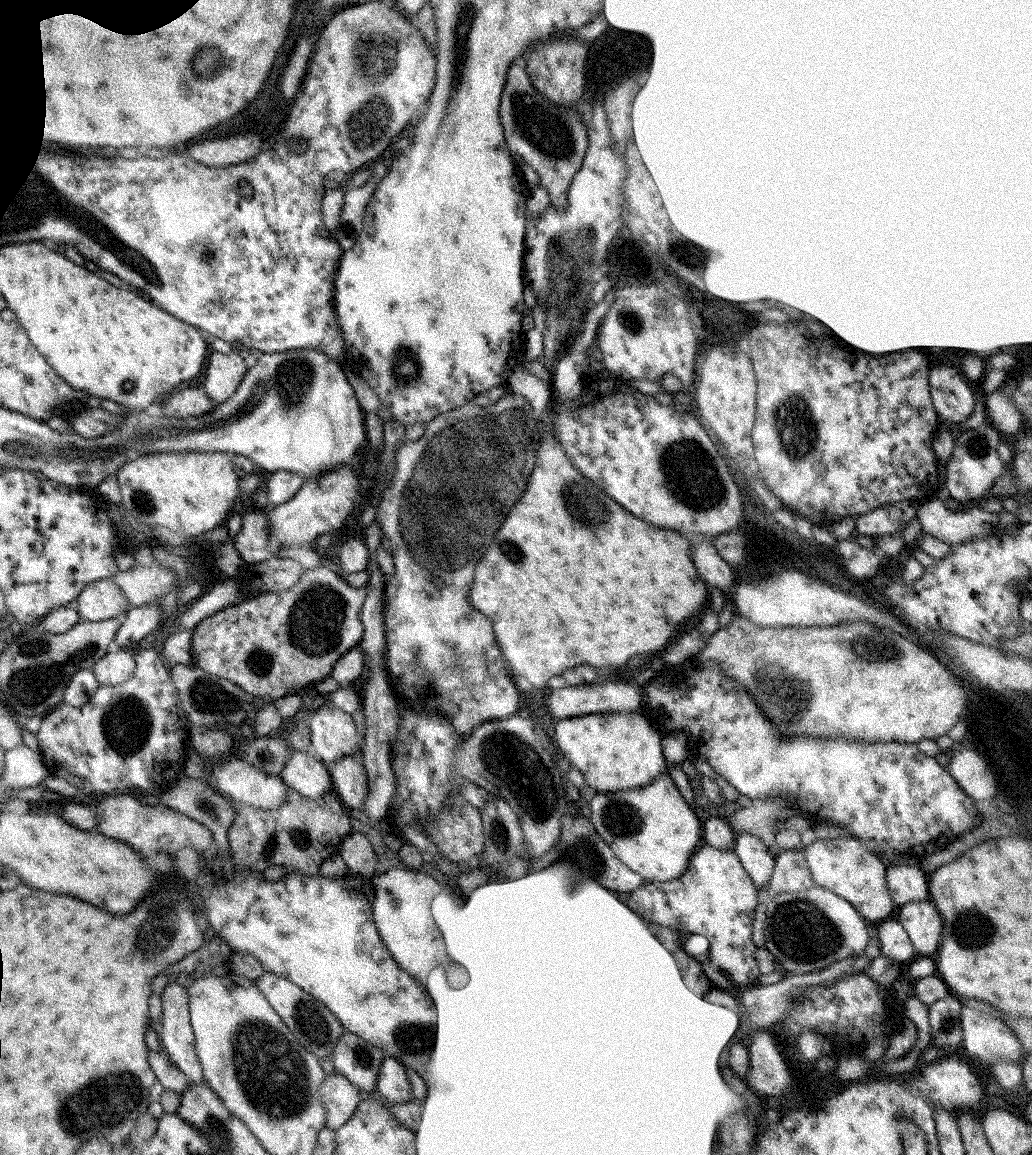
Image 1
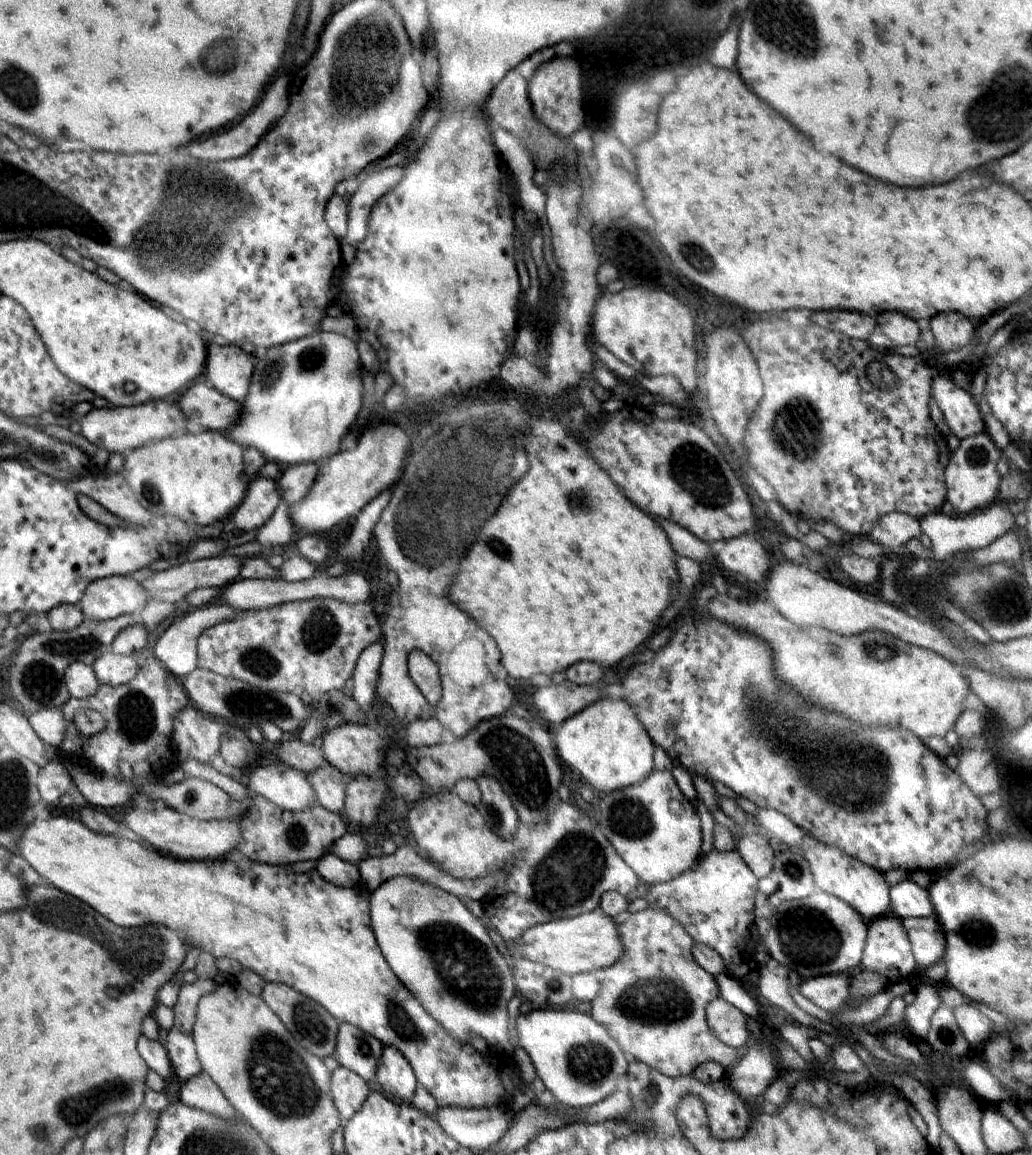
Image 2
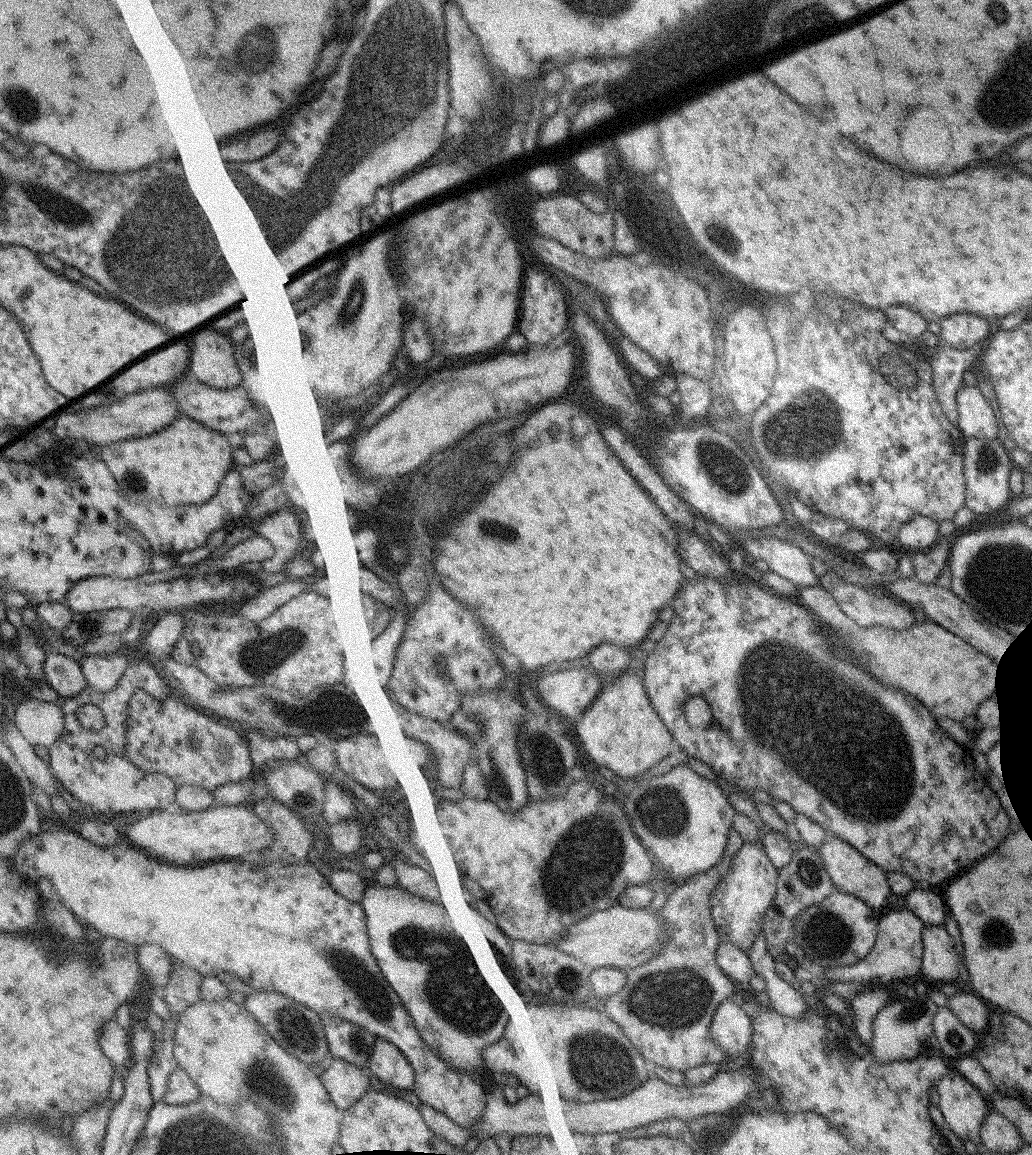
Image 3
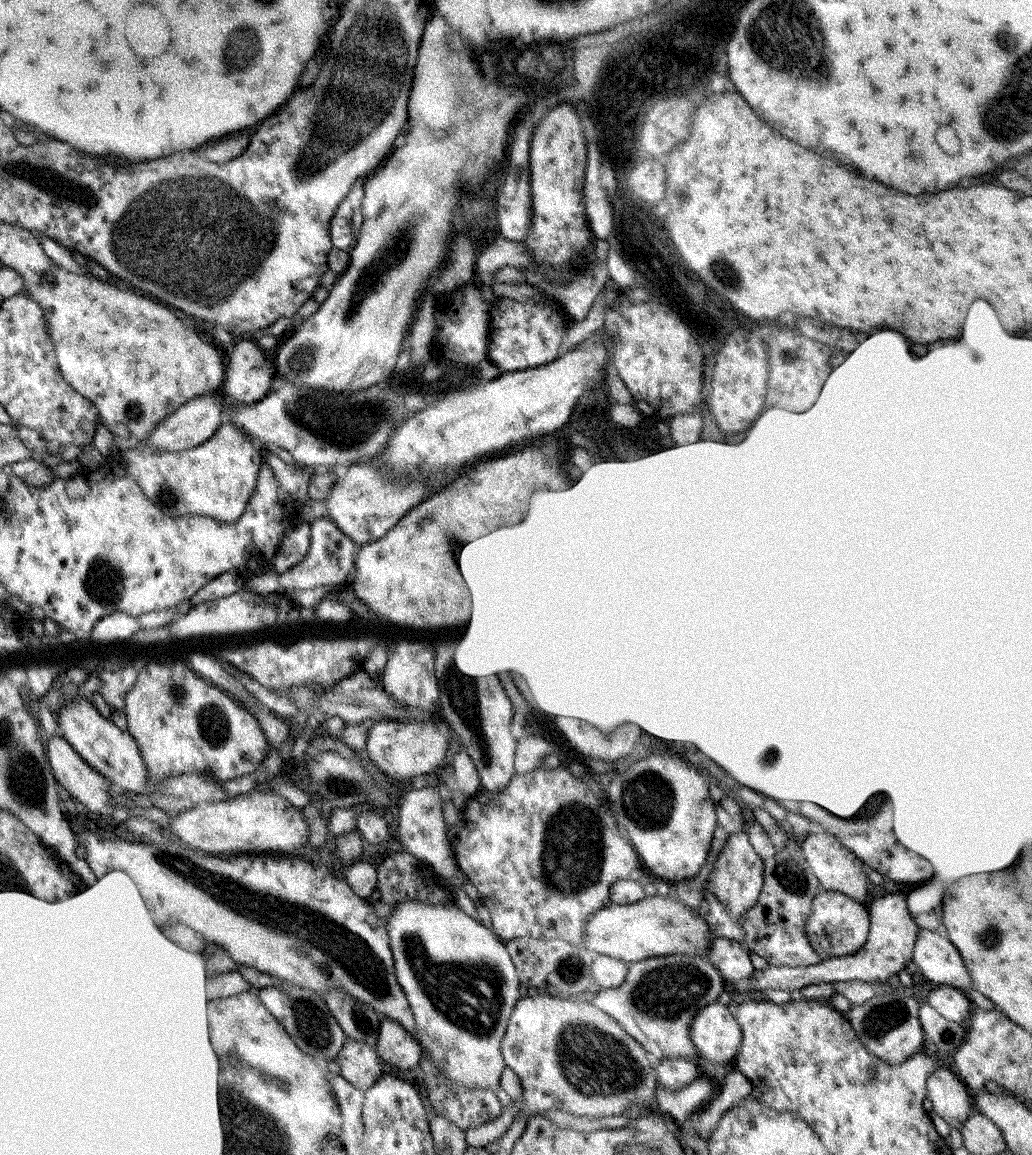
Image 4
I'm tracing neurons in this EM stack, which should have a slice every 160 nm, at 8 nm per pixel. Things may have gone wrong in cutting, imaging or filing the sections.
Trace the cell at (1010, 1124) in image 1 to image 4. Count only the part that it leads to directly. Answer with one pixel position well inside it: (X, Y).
(980, 1135)

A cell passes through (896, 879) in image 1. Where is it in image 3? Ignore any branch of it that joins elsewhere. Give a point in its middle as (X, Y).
(925, 904)

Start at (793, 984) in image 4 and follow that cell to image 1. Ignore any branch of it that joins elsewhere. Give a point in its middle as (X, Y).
(894, 944)

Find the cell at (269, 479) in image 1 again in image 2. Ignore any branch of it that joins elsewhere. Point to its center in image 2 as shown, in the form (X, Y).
(294, 483)

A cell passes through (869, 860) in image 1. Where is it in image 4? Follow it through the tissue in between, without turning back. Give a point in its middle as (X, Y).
(838, 870)

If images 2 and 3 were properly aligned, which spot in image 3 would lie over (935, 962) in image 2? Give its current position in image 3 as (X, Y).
(943, 958)

